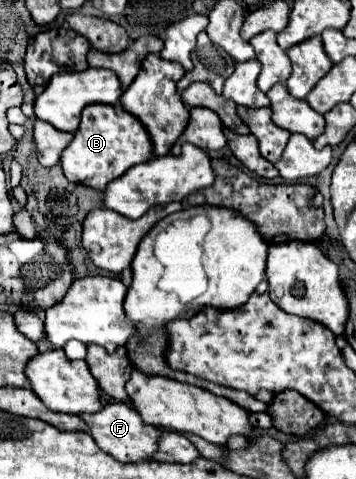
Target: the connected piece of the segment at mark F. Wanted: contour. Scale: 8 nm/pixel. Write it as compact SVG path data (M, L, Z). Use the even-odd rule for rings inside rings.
M111 402L107 406L103 406L99 412L79 414L79 418L89 426L89 434L93 436L97 446L101 450L105 450L107 454L111 454L113 458L117 458L121 462L139 462L139 460L151 460L153 458L157 438L161 432L157 428L145 424L141 420L141 416L131 406L127 406L123 402Z

